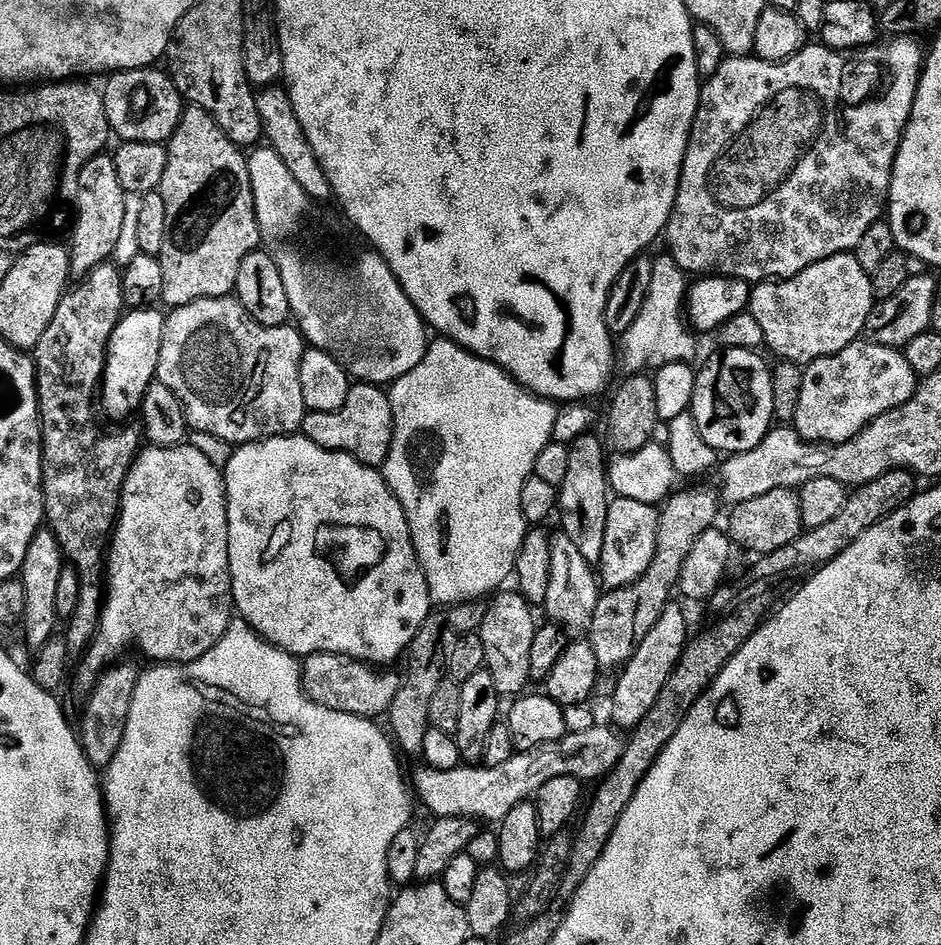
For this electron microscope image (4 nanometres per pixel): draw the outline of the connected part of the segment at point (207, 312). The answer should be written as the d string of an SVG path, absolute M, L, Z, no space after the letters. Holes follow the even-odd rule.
M215 296L209 300L195 300L181 308L171 309L167 313L164 321L164 337L162 338L162 350L160 351L160 370L159 379L169 388L173 394L180 399L180 407L186 413L187 423L196 424L200 432L209 432L210 435L216 436L216 440L223 442L227 436L230 436L226 430L234 428L232 436L240 438L241 444L250 444L254 440L263 440L270 436L286 436L296 434L304 427L304 399L302 398L302 382L300 381L300 363L306 351L306 341L295 327L292 328L266 328L259 324L261 321L257 317L251 316L240 305L240 301L235 298L226 296ZM218 412L240 412L240 426L232 424L218 424Z

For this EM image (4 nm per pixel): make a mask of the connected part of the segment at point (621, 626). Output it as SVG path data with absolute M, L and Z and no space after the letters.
M700 484L697 488L673 491L668 499L663 501L659 509L660 521L656 527L656 543L651 549L652 561L649 562L648 568L646 564L640 577L632 584L605 591L594 610L590 625L590 643L601 669L616 670L627 664L650 626L658 622L662 610L673 599L674 589L680 583L680 571L686 554L694 546L697 537L707 528L713 527L715 520L712 519L720 508L721 500L721 493L717 489L715 492L714 489Z

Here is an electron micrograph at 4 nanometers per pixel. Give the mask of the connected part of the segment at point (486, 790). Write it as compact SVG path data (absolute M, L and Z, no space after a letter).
M513 755L500 765L481 766L464 766L468 768L448 768L450 766L431 767L423 766L416 772L416 788L420 791L420 796L424 799L424 804L433 812L433 817L441 816L458 816L471 818L477 816L480 820L493 820L493 822L502 821L511 808L519 803L524 797L527 797L528 791L531 790L532 784L528 781L528 760L524 756Z

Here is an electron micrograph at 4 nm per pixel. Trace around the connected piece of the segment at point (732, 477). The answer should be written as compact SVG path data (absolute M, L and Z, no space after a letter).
M776 426L769 432L768 436L754 450L749 452L737 452L729 455L724 464L724 469L720 472L720 480L724 483L722 496L725 501L729 500L729 505L735 506L743 500L749 500L754 496L761 496L774 488L795 489L797 485L808 479L810 469L808 469L808 448L799 432L792 426Z

